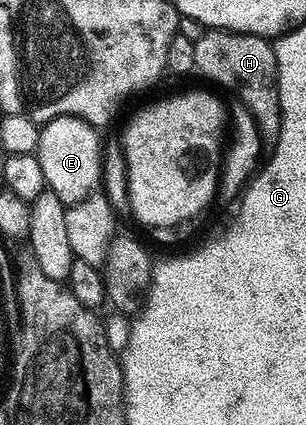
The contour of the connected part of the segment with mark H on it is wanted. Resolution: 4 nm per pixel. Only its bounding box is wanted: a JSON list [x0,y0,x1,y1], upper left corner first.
[195,28,282,148]

